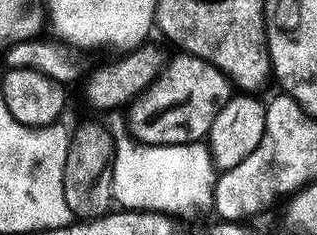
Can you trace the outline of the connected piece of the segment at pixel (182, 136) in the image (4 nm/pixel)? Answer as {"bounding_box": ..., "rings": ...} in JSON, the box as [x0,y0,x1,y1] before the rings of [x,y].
{"bounding_box":[130,53,232,143],"rings":[[[178,53],[171,58],[162,76],[134,100],[130,123],[143,143],[200,143],[209,136],[212,121],[232,98],[232,84],[221,69],[195,55]]]}

